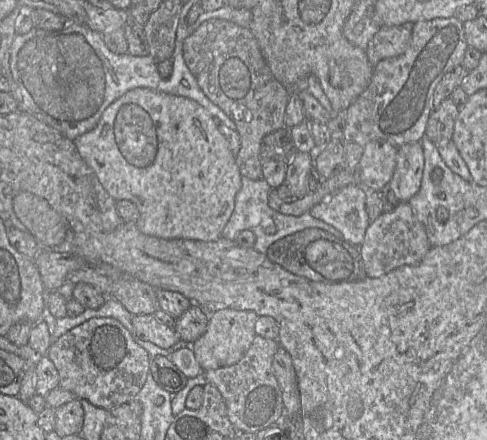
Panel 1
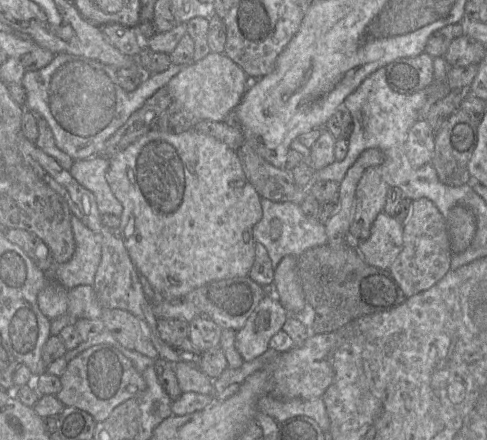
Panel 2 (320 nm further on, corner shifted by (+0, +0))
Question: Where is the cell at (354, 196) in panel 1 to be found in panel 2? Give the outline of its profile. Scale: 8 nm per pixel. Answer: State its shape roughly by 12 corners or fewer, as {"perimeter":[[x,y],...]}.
{"perimeter":[[381,211],[355,248],[369,265],[389,268],[403,225]]}

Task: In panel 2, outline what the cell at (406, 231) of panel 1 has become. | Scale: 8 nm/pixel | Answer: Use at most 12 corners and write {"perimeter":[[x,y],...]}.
{"perimeter":[[413,200],[389,270],[405,296],[450,270],[446,218]]}

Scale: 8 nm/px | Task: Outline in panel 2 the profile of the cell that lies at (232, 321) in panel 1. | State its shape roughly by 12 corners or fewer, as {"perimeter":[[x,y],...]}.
{"perimeter":[[267,292],[235,347],[244,361],[270,348],[288,315],[274,292]]}

